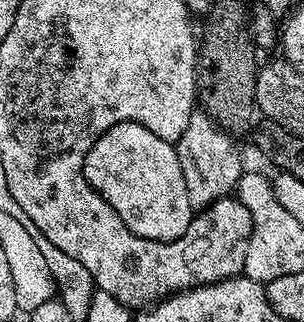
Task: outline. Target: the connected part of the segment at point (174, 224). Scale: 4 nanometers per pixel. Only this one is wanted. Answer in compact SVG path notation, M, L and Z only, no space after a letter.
M116 123L91 145L81 172L91 189L123 217L123 225L131 233L170 243L187 233L195 209L189 204L176 146L165 139L168 138L164 134L138 123Z

